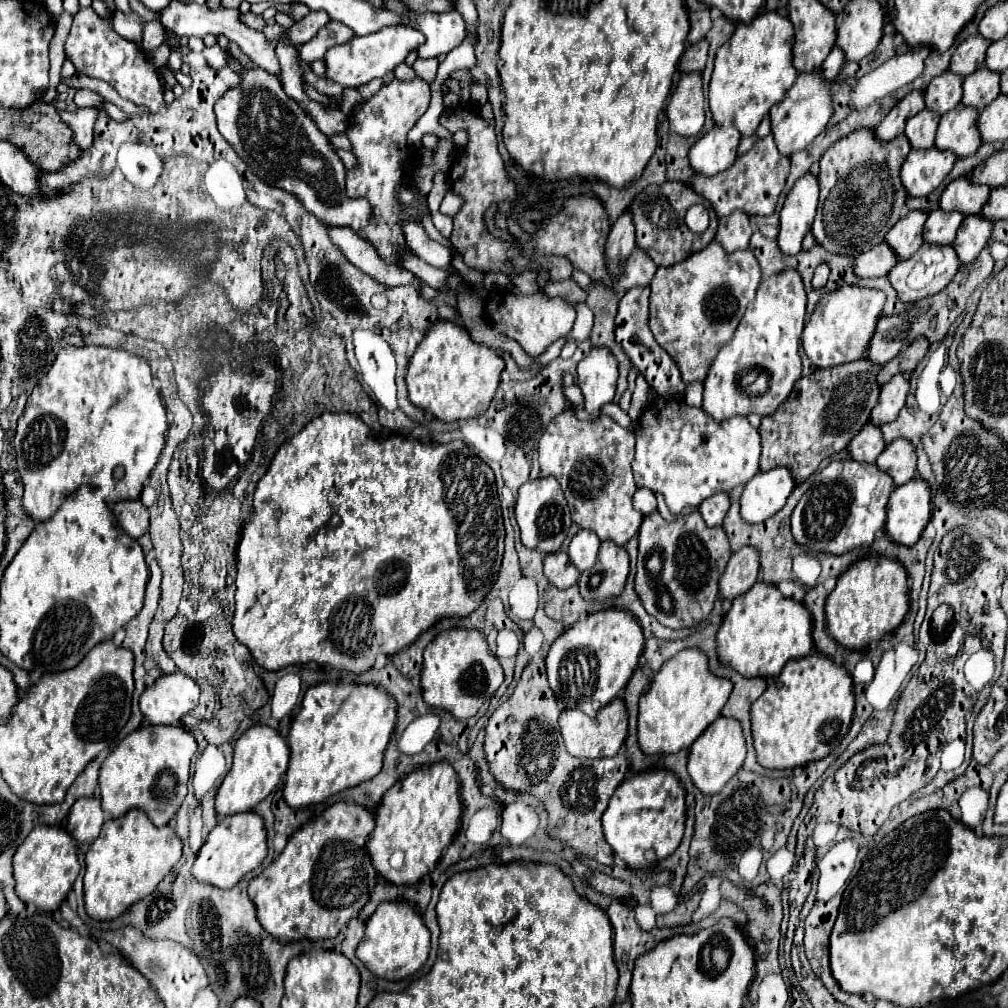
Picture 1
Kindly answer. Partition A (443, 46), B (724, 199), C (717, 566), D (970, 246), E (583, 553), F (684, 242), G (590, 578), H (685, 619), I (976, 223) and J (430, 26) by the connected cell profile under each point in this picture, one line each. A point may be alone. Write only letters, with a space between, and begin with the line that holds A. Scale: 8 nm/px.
A J
B
C H
D I
E
F
G

